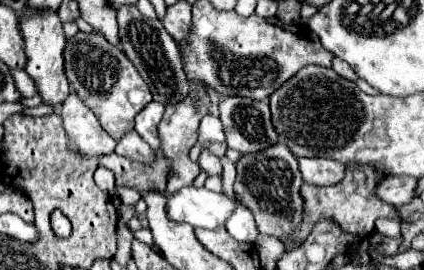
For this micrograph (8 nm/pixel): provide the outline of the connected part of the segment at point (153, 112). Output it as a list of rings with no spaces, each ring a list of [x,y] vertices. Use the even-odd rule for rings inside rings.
[[[151,101],[135,117],[135,131],[143,137],[143,141],[153,151],[159,151],[159,131],[157,131],[157,125],[159,125],[161,117],[163,117],[163,105],[157,103],[157,101]]]

